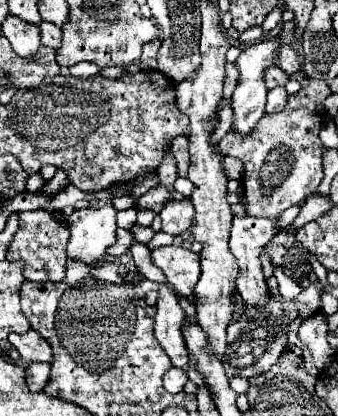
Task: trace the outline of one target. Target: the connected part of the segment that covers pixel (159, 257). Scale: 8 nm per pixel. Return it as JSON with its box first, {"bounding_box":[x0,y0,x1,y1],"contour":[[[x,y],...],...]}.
{"bounding_box":[150,247,200,297],"contour":[[[160,247],[150,253],[156,267],[162,269],[166,281],[182,295],[190,297],[200,277],[200,255],[186,247]]]}

